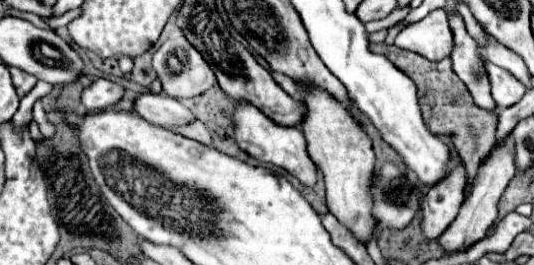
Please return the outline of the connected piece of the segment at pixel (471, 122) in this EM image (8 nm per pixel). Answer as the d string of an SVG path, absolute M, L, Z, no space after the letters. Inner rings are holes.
M371 43L371 51L387 55L395 67L399 67L415 85L417 85L417 95L419 95L419 107L423 121L427 123L429 131L435 135L447 135L453 139L455 149L459 151L463 163L469 169L469 185L477 173L479 163L491 153L495 145L495 131L497 131L497 121L499 115L497 111L483 111L481 107L475 107L475 101L471 99L471 93L467 87L463 87L463 81L455 75L451 67L451 59L443 61L429 61L417 53L399 49L395 45L385 45L385 43Z

